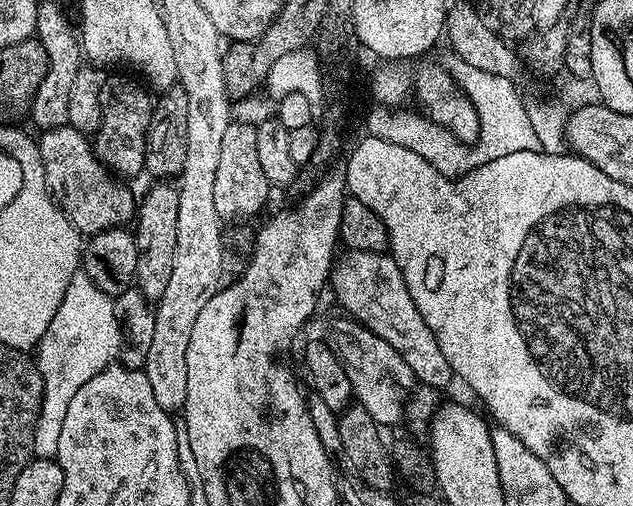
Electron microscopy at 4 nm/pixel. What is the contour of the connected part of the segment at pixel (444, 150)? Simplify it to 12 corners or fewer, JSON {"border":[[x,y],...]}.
{"border":[[455,59],[480,121],[473,145],[426,114],[380,110],[374,138],[448,177],[540,150],[512,80]]}

